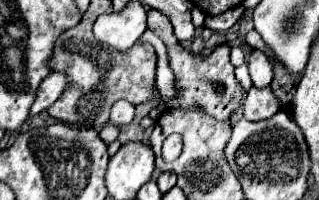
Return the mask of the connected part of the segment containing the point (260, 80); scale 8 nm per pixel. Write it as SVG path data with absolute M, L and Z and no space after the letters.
M252 50L250 58L248 58L248 68L250 68L250 76L256 88L266 88L270 86L272 78L274 78L274 70L272 70L272 62L268 60L268 56L260 50Z

